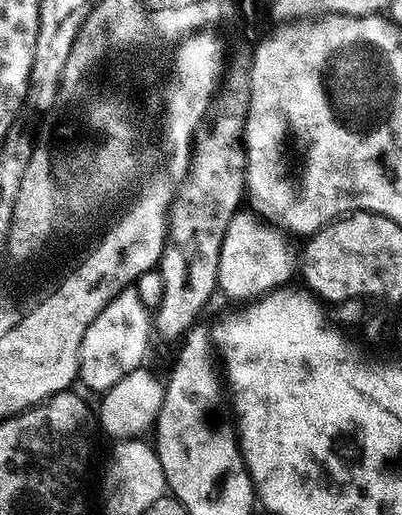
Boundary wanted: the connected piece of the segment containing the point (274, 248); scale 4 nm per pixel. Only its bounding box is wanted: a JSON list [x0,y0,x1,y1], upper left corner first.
[217,215,295,299]

